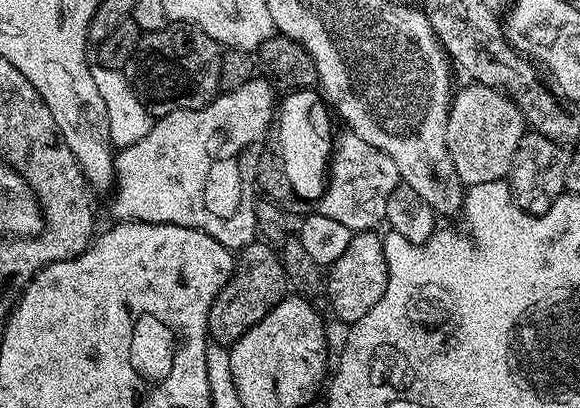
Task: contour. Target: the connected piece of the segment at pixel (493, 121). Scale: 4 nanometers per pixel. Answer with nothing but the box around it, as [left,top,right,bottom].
[447,83,525,187]

